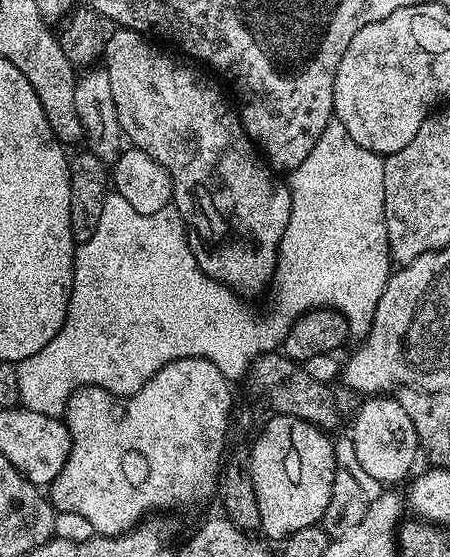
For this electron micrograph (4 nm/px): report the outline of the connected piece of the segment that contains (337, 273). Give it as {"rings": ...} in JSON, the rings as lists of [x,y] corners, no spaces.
{"rings":[[[332,119],[324,127],[316,147],[312,147],[308,159],[304,159],[304,163],[300,163],[300,167],[296,167],[289,174],[288,184],[290,186],[290,198],[292,199],[292,211],[288,219],[288,227],[284,231],[281,243],[278,245],[278,265],[274,268],[274,280],[272,282],[274,302],[271,303],[270,310],[263,315],[262,321],[242,302],[245,300],[239,294],[235,293],[227,285],[221,285],[218,281],[211,279],[198,266],[190,241],[186,238],[186,225],[182,222],[182,216],[178,214],[177,209],[167,207],[156,211],[152,215],[140,215],[140,211],[136,211],[136,207],[132,207],[128,203],[128,199],[124,199],[119,193],[107,192],[104,199],[104,211],[100,215],[100,227],[96,227],[93,235],[88,240],[81,242],[74,251],[74,286],[68,303],[68,315],[64,327],[60,327],[56,339],[52,339],[52,343],[48,343],[48,347],[43,347],[40,351],[36,351],[36,355],[17,362],[18,386],[20,387],[18,399],[21,408],[40,411],[40,415],[48,415],[49,417],[62,417],[65,414],[68,399],[74,394],[74,390],[80,389],[84,385],[95,385],[101,389],[107,389],[108,392],[117,396],[130,397],[136,391],[140,391],[140,387],[144,387],[144,383],[157,375],[168,363],[172,363],[176,359],[188,359],[189,357],[199,357],[200,359],[208,359],[208,363],[216,363],[216,367],[220,367],[220,371],[230,382],[238,383],[241,377],[243,380],[249,374],[250,366],[262,354],[275,352],[285,342],[290,328],[302,316],[314,309],[333,309],[338,313],[342,313],[346,320],[349,336],[351,338],[365,339],[370,334],[372,319],[376,315],[376,303],[380,303],[380,295],[384,295],[384,287],[388,283],[392,272],[392,258],[390,256],[390,244],[388,243],[388,231],[386,230],[384,160],[379,154],[360,147],[360,143],[356,143],[356,139],[352,139],[352,135],[348,135],[344,123]]]}

